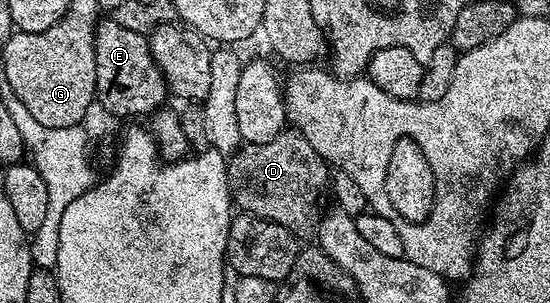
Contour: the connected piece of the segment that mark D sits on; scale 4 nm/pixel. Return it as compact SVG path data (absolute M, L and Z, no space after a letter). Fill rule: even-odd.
M293 127L282 129L269 143L243 144L226 166L231 202L241 212L280 223L280 227L295 235L313 234L317 230L324 213L322 192L327 192L331 176L316 147Z

